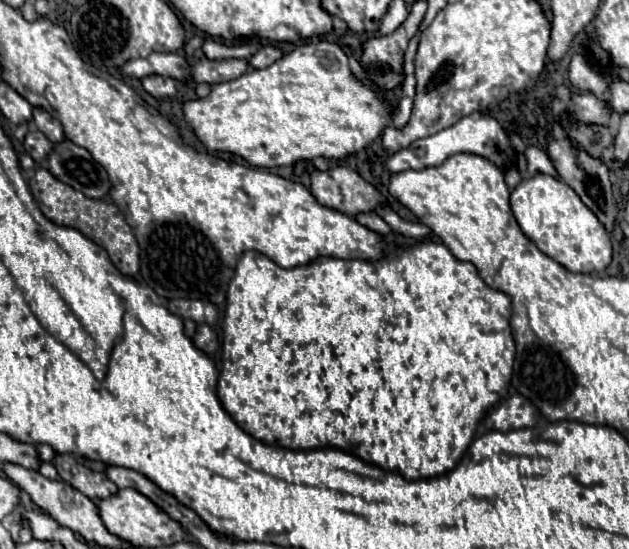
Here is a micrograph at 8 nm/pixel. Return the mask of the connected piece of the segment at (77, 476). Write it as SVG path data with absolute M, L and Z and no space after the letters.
M56 453L56 457L52 459L52 465L56 467L58 475L66 483L76 487L80 493L84 493L90 499L104 499L104 497L110 497L118 491L118 487L106 475L86 469L72 455Z

